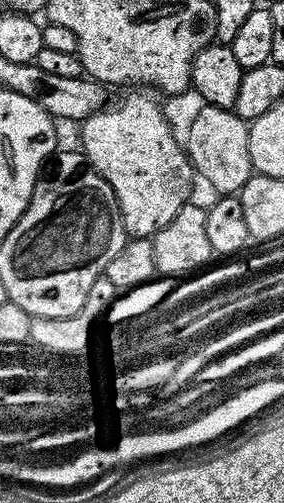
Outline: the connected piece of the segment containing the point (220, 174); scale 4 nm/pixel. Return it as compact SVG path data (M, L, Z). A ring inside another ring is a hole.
M201 107L201 112L188 128L186 151L192 162L195 175L200 176L213 188L216 194L236 194L254 175L248 141L248 124L238 118L235 111L227 108Z

